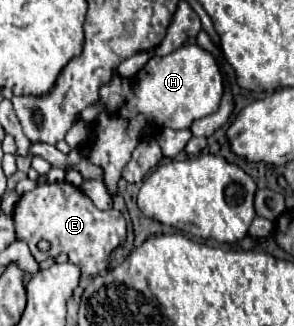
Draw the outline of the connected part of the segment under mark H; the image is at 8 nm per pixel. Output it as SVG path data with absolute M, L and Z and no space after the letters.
M183 45L165 57L151 57L149 63L143 67L143 71L137 73L137 77L121 79L119 75L115 75L109 85L103 85L99 101L107 105L107 111L103 115L99 115L99 119L93 123L93 137L89 143L89 149L91 149L89 161L103 167L107 191L111 195L117 193L117 181L121 177L121 171L127 165L127 161L131 159L131 151L139 144L141 129L147 123L149 125L157 123L159 129L165 129L165 127L187 129L187 127L191 127L193 121L215 113L219 107L219 101L221 101L221 95L223 95L223 77L219 73L219 67L217 67L215 59L207 51L203 51L199 45Z

